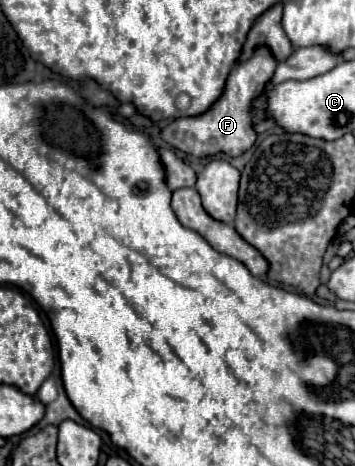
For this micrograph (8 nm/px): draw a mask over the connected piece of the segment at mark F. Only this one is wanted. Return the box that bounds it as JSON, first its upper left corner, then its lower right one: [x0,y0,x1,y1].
[161,49,277,157]

